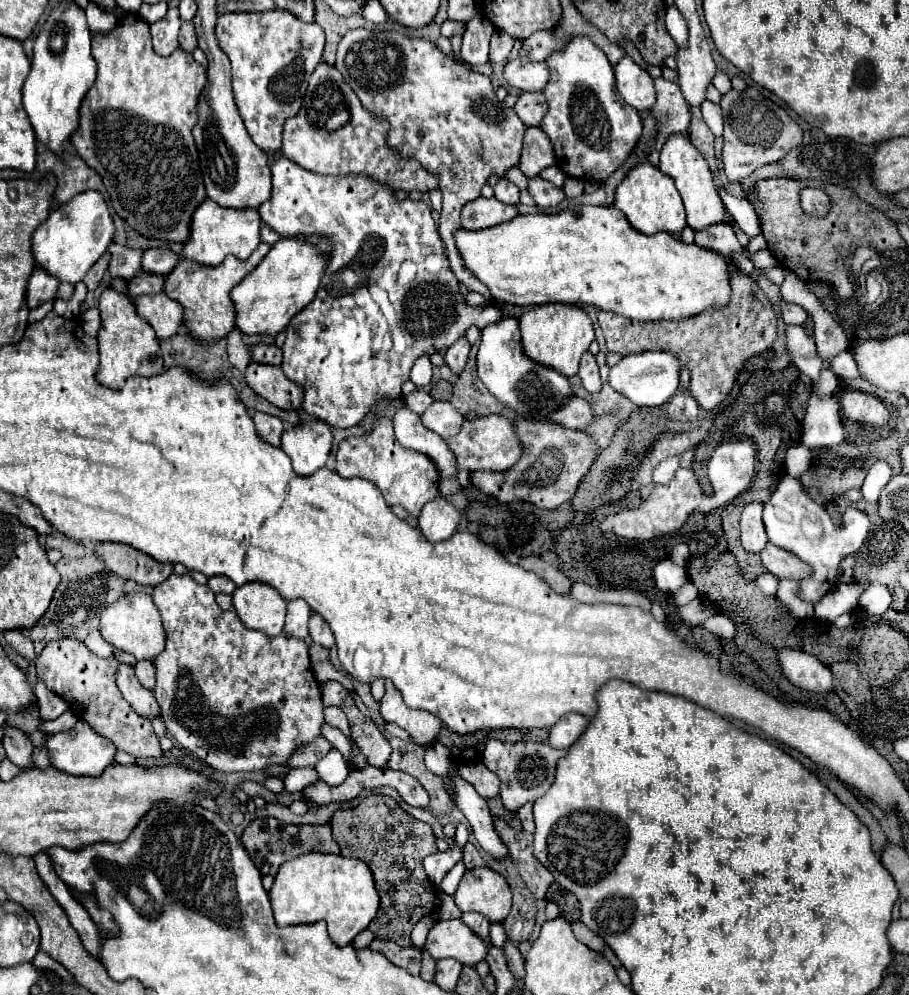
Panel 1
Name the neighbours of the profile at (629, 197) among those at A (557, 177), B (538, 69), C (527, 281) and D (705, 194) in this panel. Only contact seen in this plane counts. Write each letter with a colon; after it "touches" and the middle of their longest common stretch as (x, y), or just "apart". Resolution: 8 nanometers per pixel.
A: apart
B: apart
C: touches (639, 230)
D: touches (677, 190)

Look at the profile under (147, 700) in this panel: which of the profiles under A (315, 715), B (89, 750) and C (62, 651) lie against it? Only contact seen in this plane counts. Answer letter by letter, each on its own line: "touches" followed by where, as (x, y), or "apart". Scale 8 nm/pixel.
A: touches (157, 702)
B: apart
C: touches (125, 697)

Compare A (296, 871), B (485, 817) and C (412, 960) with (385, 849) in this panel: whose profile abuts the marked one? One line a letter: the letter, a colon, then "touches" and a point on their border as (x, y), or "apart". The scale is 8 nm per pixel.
A: touches (372, 879)
B: apart
C: touches (394, 941)

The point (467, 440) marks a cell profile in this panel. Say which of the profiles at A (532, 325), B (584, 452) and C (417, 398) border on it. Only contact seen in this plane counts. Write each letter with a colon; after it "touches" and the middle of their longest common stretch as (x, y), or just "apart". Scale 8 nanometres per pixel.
A: apart
B: touches (515, 463)
C: apart

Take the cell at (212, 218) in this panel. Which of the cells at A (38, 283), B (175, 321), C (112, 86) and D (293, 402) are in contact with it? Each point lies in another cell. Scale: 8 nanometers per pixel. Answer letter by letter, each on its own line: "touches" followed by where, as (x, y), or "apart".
A: apart
B: apart
C: touches (191, 222)
D: apart

